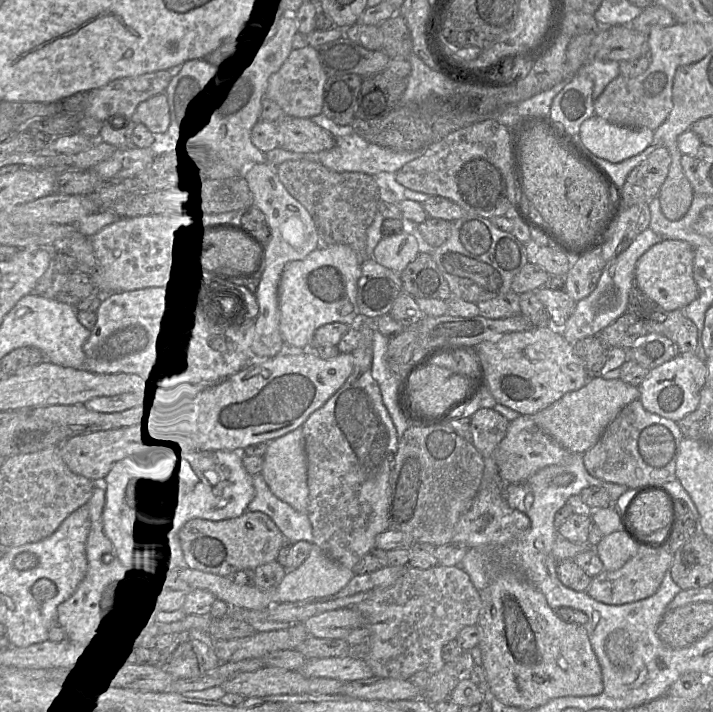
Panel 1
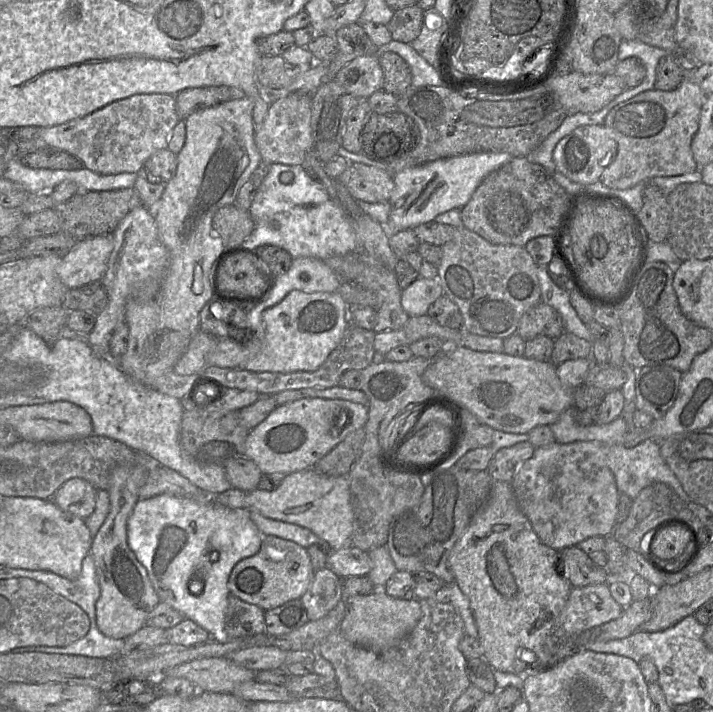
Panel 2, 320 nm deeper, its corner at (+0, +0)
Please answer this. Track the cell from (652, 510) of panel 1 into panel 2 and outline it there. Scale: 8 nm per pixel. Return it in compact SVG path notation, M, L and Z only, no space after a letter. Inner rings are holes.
M671 526L653 534L650 549L667 566L669 561L683 555L688 547L690 554L693 546L693 538L686 529Z

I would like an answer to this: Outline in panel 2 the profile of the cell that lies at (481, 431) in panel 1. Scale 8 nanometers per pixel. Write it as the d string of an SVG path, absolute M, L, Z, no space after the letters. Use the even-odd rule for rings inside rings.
M527 440L499 449L491 458L488 472L493 481L511 483L517 468L534 453L535 447Z

